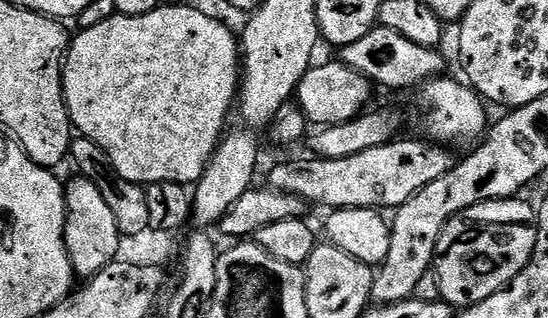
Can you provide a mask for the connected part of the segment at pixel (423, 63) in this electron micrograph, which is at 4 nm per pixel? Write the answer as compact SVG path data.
M378 25L363 37L359 37L359 41L340 48L339 59L359 74L367 76L370 84L417 89L429 80L446 74L445 59L441 53L438 48L415 45L415 41L407 41L407 37L395 33L395 29Z

